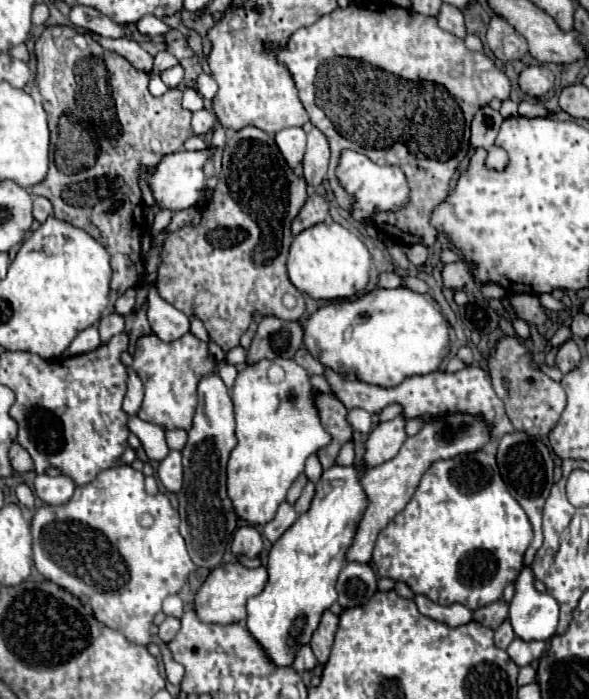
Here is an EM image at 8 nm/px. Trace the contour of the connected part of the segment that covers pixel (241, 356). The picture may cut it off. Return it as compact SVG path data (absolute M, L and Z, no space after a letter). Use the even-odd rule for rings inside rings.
M237 346L237 348L231 348L227 354L225 354L225 362L227 364L233 364L233 366L239 366L243 364L247 358L247 350L243 346Z

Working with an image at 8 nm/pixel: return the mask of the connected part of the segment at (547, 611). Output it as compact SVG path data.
M523 568L515 580L509 616L515 636L521 640L549 640L557 632L559 604L551 594L533 588L531 568Z

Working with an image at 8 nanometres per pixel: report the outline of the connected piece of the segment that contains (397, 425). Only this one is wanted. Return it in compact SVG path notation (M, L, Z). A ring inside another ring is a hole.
M401 414L389 422L381 422L369 434L363 462L367 466L379 466L379 464L391 460L399 452L401 444L407 440L405 424L407 424L407 420Z

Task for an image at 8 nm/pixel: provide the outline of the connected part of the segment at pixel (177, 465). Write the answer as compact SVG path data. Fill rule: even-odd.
M172 450L157 468L159 480L167 492L179 492L183 486L183 465L180 451Z

